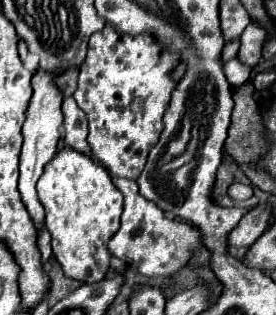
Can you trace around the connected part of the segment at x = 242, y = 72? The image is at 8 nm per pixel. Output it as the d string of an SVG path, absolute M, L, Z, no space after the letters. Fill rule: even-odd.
M237 56L226 62L223 70L228 82L236 89L248 81L251 73L251 69L244 65Z

